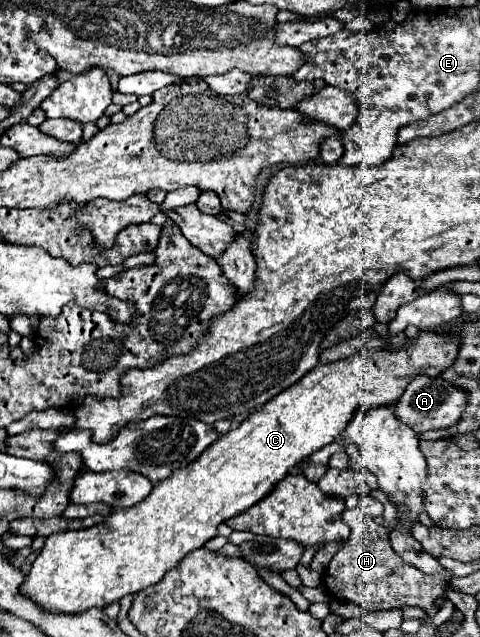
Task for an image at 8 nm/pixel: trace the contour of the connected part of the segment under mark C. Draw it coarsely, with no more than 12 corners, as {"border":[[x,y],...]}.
{"border":[[456,340],[318,364],[104,522],[48,536],[52,614],[158,584],[220,522],[438,376]]}

